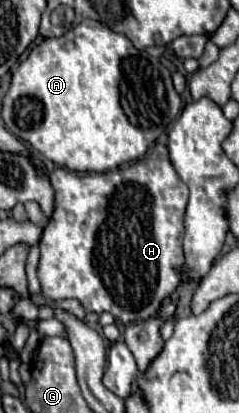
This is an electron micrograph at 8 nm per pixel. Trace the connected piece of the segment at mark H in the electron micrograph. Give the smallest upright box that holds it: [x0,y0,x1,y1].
[38,144,188,324]

